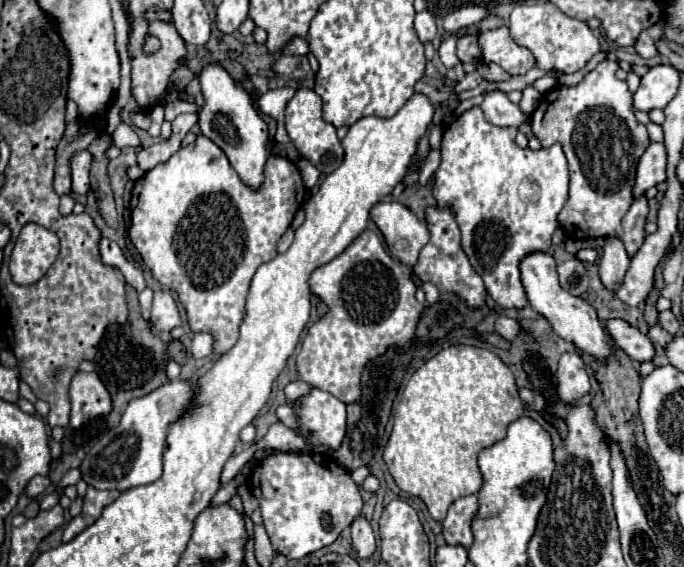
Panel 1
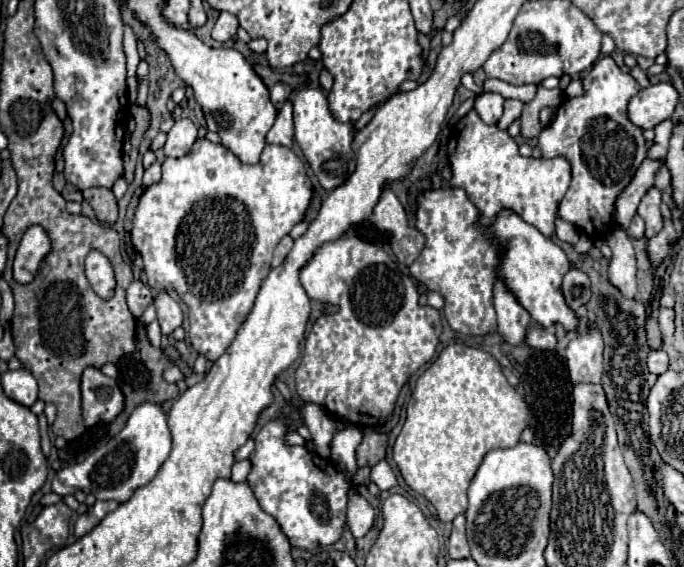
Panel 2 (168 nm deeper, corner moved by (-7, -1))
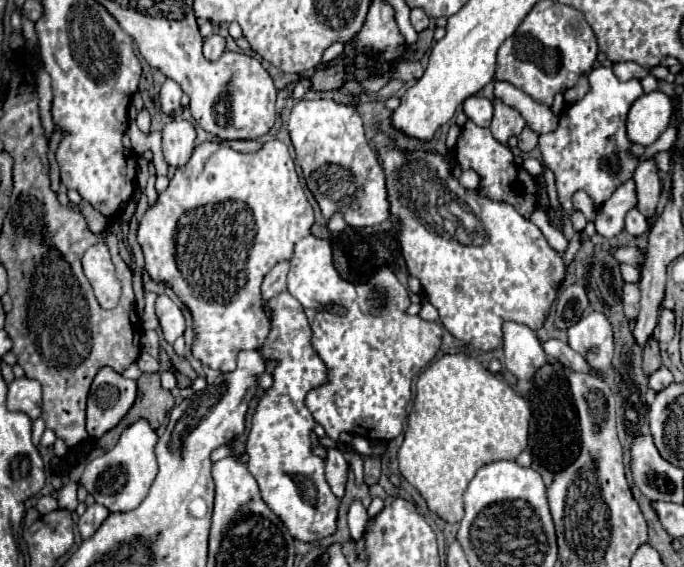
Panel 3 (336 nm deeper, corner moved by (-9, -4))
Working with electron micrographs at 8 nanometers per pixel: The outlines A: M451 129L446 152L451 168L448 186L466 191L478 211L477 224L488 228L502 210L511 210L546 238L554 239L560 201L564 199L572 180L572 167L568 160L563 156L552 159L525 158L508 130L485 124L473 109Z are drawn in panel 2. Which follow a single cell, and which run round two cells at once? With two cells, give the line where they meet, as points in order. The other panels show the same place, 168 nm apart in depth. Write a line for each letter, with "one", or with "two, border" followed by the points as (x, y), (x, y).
A: one

